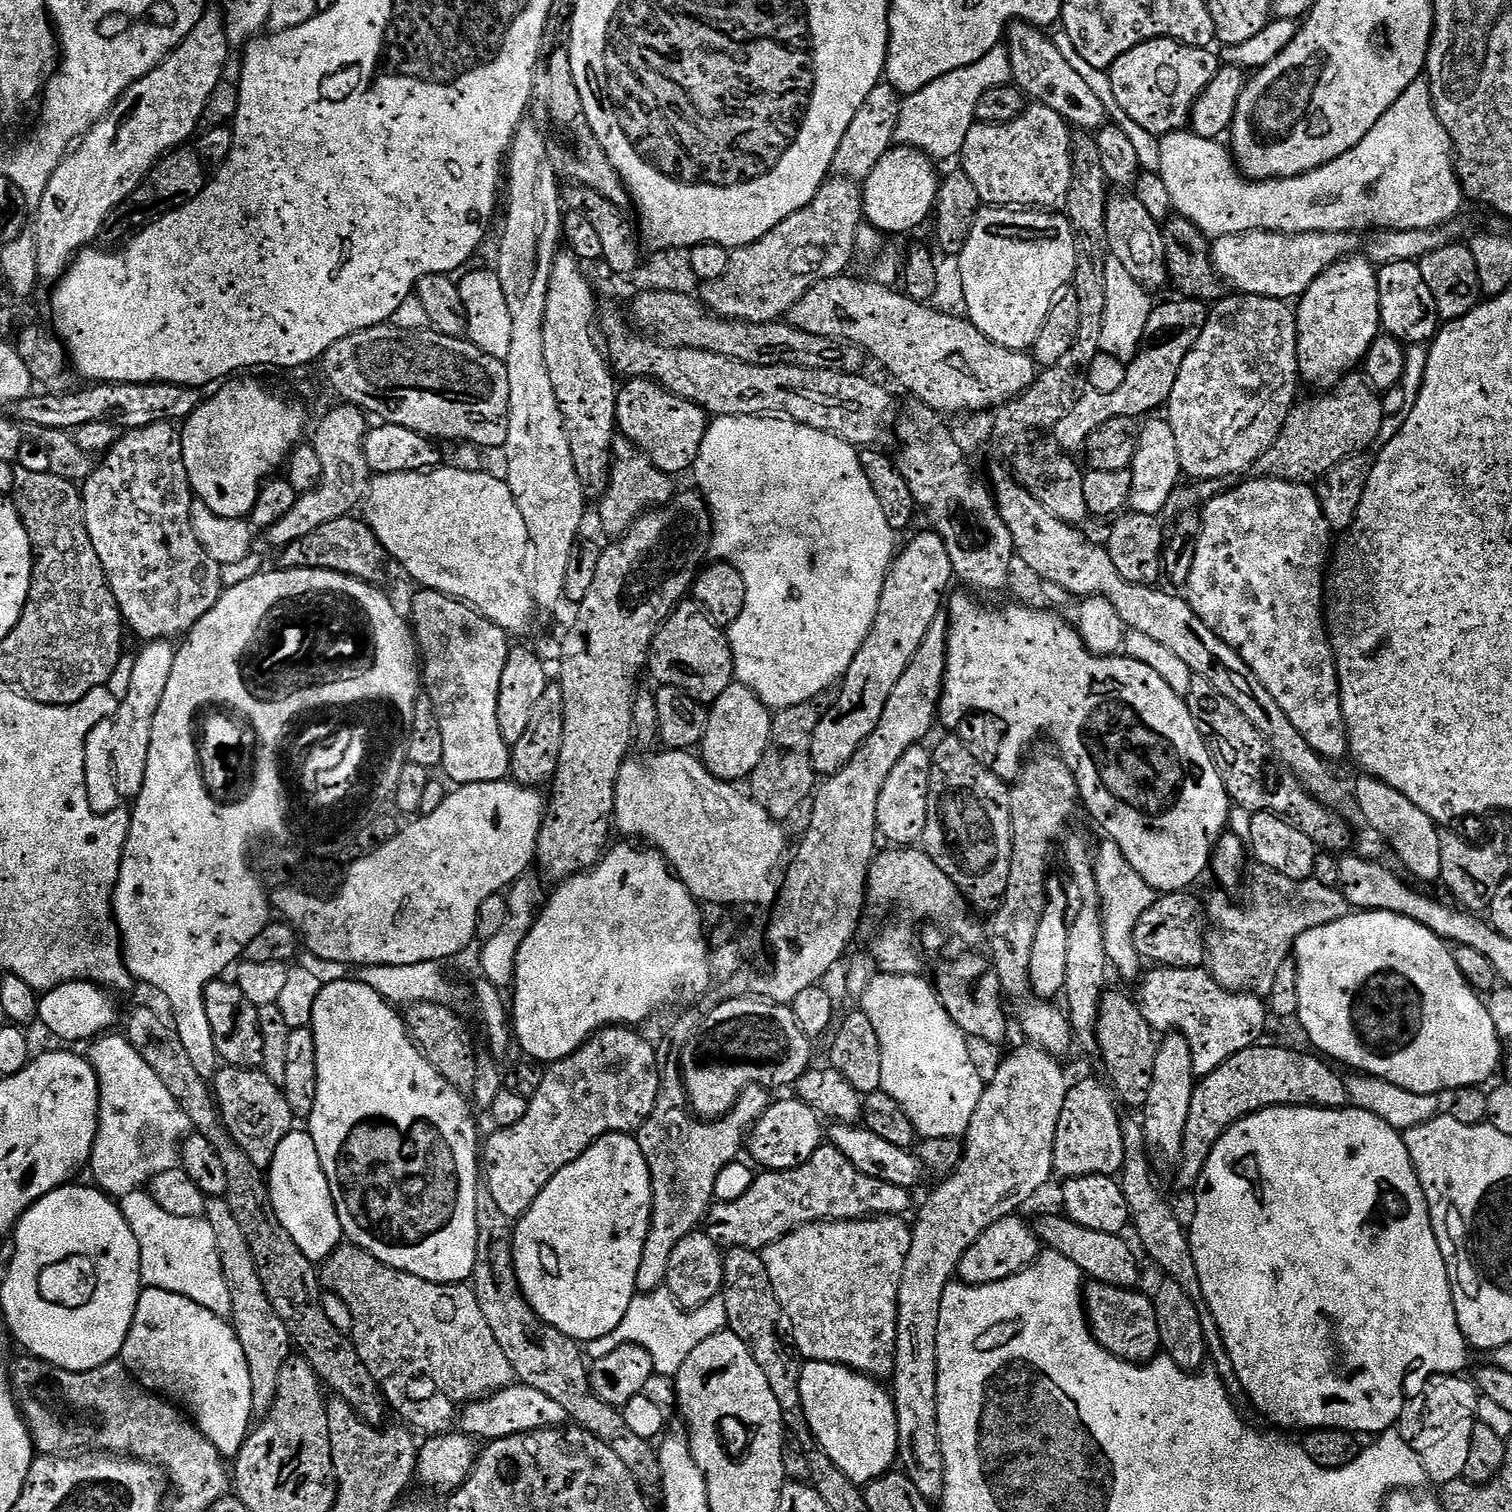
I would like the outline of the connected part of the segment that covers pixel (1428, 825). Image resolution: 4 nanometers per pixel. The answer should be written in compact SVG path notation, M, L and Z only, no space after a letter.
M1361 775L1361 780L1354 788L1354 804L1360 807L1367 823L1376 828L1388 843L1389 849L1404 863L1405 868L1420 880L1440 880L1442 870L1442 846L1440 845L1441 829L1436 821L1426 814L1426 810L1418 810L1406 794L1398 794L1394 786L1388 786L1377 776Z

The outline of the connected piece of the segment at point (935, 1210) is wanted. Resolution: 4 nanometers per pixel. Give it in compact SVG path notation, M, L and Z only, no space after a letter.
M1023 1046L1017 1052L1012 1052L1000 1064L1000 1069L992 1076L992 1081L987 1081L982 1098L978 1102L978 1110L974 1110L974 1118L970 1118L970 1126L964 1133L962 1140L964 1143L964 1157L951 1176L941 1179L940 1184L928 1196L928 1201L920 1208L920 1213L916 1216L916 1224L911 1225L912 1241L910 1242L910 1254L906 1254L906 1266L902 1266L902 1282L898 1282L898 1338L896 1339L896 1353L894 1354L894 1370L890 1377L890 1391L894 1410L898 1418L898 1457L899 1467L905 1476L918 1486L918 1494L922 1494L929 1502L939 1501L944 1493L944 1459L942 1458L942 1438L938 1434L938 1318L942 1314L942 1298L949 1284L953 1283L956 1276L956 1268L960 1264L962 1254L974 1246L974 1242L994 1222L998 1222L1003 1216L1011 1216L1019 1213L1020 1207L1031 1198L1035 1192L1040 1192L1048 1184L1048 1179L1053 1179L1054 1173L1052 1163L1054 1162L1054 1138L1058 1130L1058 1118L1062 1114L1062 1102L1066 1102L1066 1094L1070 1087L1070 1080L1064 1077L1064 1072L1060 1069L1061 1061L1048 1052L1042 1051L1035 1046Z

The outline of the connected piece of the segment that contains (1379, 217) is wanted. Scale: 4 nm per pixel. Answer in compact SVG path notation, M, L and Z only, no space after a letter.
M1419 83L1411 84L1406 89L1402 98L1398 98L1398 102L1394 102L1394 106L1390 106L1390 110L1386 110L1386 114L1382 114L1382 118L1378 118L1378 122L1374 122L1374 130L1370 130L1370 134L1366 134L1366 138L1362 138L1362 142L1358 142L1358 146L1354 146L1354 150L1346 150L1346 154L1342 154L1342 158L1334 158L1334 162L1326 162L1326 166L1318 166L1301 176L1282 176L1274 180L1249 180L1237 167L1231 151L1225 145L1224 148L1220 145L1222 143L1219 139L1207 140L1199 137L1193 130L1181 130L1172 132L1169 136L1159 137L1158 144L1160 144L1158 171L1162 182L1166 182L1167 188L1170 189L1173 209L1179 215L1185 216L1192 224L1196 224L1198 230L1209 238L1242 234L1243 232L1281 232L1287 236L1310 234L1311 232L1351 232L1356 234L1361 231L1359 228L1364 228L1367 224L1377 224L1377 229L1393 232L1426 230L1451 225L1453 223L1451 220L1459 214L1460 207L1466 204L1464 189L1460 187L1460 177L1456 175L1452 135L1448 133L1446 126L1442 126L1438 114L1432 109L1427 87L1421 86Z

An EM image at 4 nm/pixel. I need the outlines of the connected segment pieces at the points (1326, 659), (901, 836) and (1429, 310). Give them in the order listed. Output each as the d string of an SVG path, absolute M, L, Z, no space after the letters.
M1248 478L1245 484L1237 483L1228 489L1227 492L1221 492L1220 495L1207 501L1202 508L1202 523L1200 526L1200 537L1198 538L1198 546L1194 554L1194 570L1190 570L1190 578L1186 589L1186 599L1188 605L1195 610L1198 618L1202 618L1206 622L1206 626L1210 626L1210 630L1214 630L1214 634L1218 634L1218 638L1222 638L1222 642L1226 642L1230 647L1236 650L1236 653L1244 659L1246 666L1250 666L1250 670L1254 670L1254 674L1258 674L1258 682L1262 682L1262 686L1266 686L1266 690L1270 690L1270 694L1274 694L1274 702L1278 702L1278 706L1282 706L1282 714L1286 714L1286 718L1290 718L1290 722L1294 722L1294 730L1298 730L1298 734L1302 734L1302 738L1306 738L1306 742L1310 742L1310 746L1321 756L1329 761L1337 762L1343 756L1349 755L1348 750L1348 727L1344 721L1342 714L1342 702L1340 701L1340 679L1336 677L1336 656L1332 652L1332 641L1328 639L1328 630L1324 623L1324 582L1326 579L1326 565L1329 563L1330 557L1334 551L1334 533L1329 528L1326 518L1322 514L1322 506L1320 499L1316 497L1315 491L1306 484L1294 484L1290 480L1270 480L1267 478Z
M924 746L906 750L898 758L898 766L890 770L886 786L882 786L882 795L878 798L879 835L884 836L892 846L916 846L924 839L926 818L928 817L928 795L930 794L930 770L932 769L931 751Z
M1417 261L1390 262L1383 265L1377 271L1378 278L1378 302L1380 303L1380 323L1383 331L1394 339L1408 346L1424 346L1435 337L1442 327L1442 321L1438 314L1438 306L1434 306L1434 296L1426 287L1426 278L1422 278L1422 270Z

